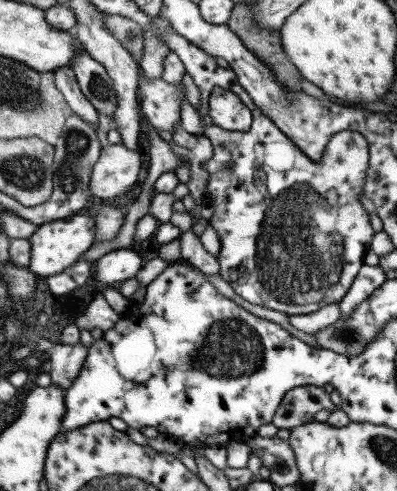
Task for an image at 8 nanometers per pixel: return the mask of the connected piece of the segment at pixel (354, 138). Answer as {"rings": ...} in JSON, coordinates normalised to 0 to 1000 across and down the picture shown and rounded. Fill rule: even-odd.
{"rings":[[[436,59],[416,61],[416,65],[401,75],[406,75],[406,79],[416,84],[416,90],[426,92],[426,100],[431,100],[431,104],[461,124],[469,147],[486,159],[489,171],[494,171],[504,183],[506,210],[496,220],[496,230],[506,234],[519,265],[511,275],[491,277],[516,277],[529,283],[537,293],[537,322],[511,334],[511,340],[516,340],[511,346],[519,346],[529,356],[529,367],[519,381],[521,397],[516,415],[531,415],[542,422],[542,432],[537,432],[537,440],[524,452],[547,470],[557,495],[554,513],[547,525],[554,540],[549,558],[559,564],[559,570],[577,574],[577,580],[582,580],[582,587],[587,587],[592,597],[617,607],[622,615],[632,615],[632,619],[652,619],[652,623],[668,623],[668,627],[703,631],[703,635],[715,635],[720,642],[748,644],[756,640],[783,640],[786,635],[804,631],[804,627],[814,627],[814,623],[856,617],[859,609],[874,599],[879,587],[884,587],[899,558],[904,558],[909,546],[917,542],[919,517],[927,513],[929,495],[945,475],[935,462],[935,440],[929,440],[929,434],[914,424],[902,405],[914,399],[914,381],[919,381],[917,365],[932,328],[922,283],[909,273],[884,265],[869,265],[866,269],[844,273],[829,285],[829,291],[814,310],[816,318],[809,322],[809,328],[791,330],[788,326],[781,326],[703,261],[698,261],[693,251],[680,240],[673,240],[670,232],[657,228],[657,220],[632,204],[627,191],[622,191],[612,175],[602,171],[602,163],[597,163],[594,149],[587,147],[587,143],[547,132],[544,116],[521,110],[514,102],[491,94],[469,77],[446,69]],[[542,175],[557,175],[557,179],[569,179],[577,187],[597,191],[612,212],[632,222],[635,251],[630,265],[622,265],[620,269],[607,269],[602,265],[564,265],[547,257],[547,253],[537,251],[537,242],[526,236],[524,204],[529,189],[537,187]]]}

